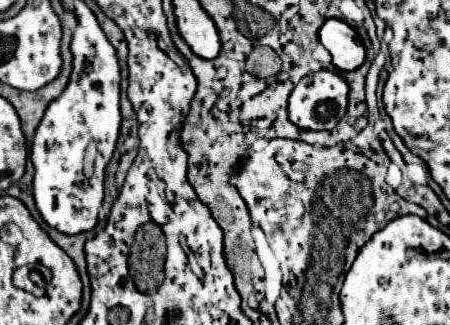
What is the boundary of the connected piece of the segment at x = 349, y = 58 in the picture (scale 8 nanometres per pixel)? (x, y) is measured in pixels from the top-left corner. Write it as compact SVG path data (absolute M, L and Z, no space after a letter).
M330 18L320 28L320 42L332 54L332 64L342 72L352 72L364 64L364 44L356 30L342 20Z

